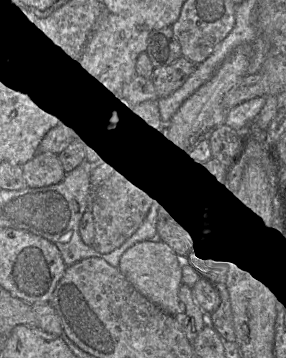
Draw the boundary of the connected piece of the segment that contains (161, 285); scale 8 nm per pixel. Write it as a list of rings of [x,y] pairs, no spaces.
[[[143,240],[127,249],[121,257],[119,269],[143,295],[176,316],[185,311],[180,301],[179,290],[183,284],[182,268],[190,263],[187,255],[177,255],[173,248],[162,240]]]

